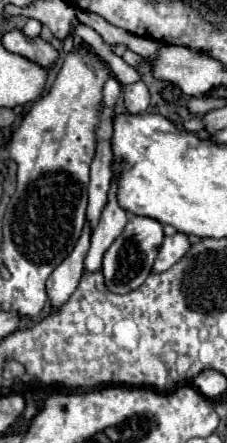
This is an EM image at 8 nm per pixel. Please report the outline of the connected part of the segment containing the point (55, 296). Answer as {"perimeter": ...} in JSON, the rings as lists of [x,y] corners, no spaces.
{"perimeter":[[[86,225],[74,251],[54,269],[54,273],[46,281],[46,293],[52,311],[62,307],[78,287],[78,281],[84,273],[84,257],[88,247],[90,247],[90,227]]]}

